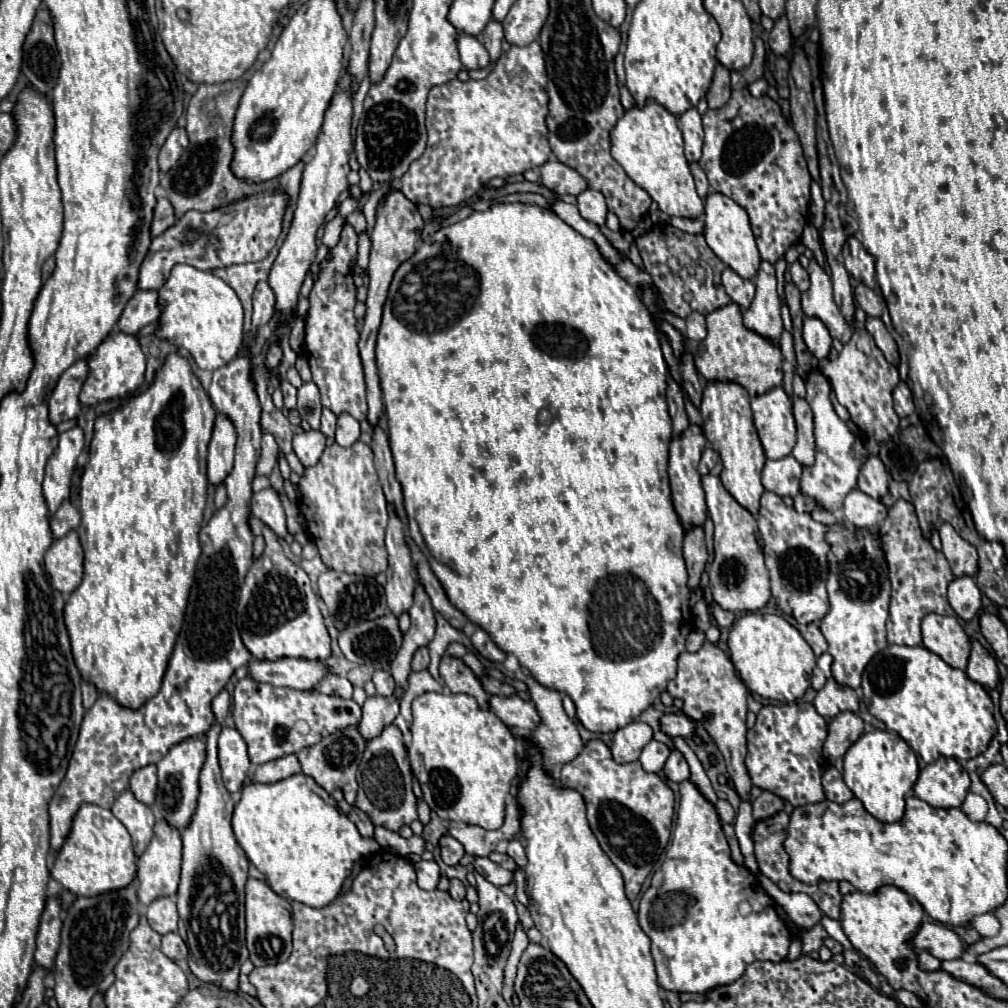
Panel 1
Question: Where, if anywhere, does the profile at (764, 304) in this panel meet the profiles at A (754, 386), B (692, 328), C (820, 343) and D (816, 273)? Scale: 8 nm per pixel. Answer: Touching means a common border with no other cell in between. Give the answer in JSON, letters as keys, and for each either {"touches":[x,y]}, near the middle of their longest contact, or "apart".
{"A":{"touches":[756,331]},"B":"apart","C":"apart","D":"apart"}

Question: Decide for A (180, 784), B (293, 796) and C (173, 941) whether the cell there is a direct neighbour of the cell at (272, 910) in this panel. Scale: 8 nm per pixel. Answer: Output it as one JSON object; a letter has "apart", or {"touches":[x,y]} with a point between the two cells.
{"A":"apart","B":{"touches":[275,892]},"C":"apart"}

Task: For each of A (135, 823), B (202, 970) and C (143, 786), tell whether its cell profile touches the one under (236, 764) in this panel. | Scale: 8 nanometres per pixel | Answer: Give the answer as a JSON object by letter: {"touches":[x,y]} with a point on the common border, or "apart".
{"A":"apart","B":{"touches":[219,764]},"C":"apart"}

